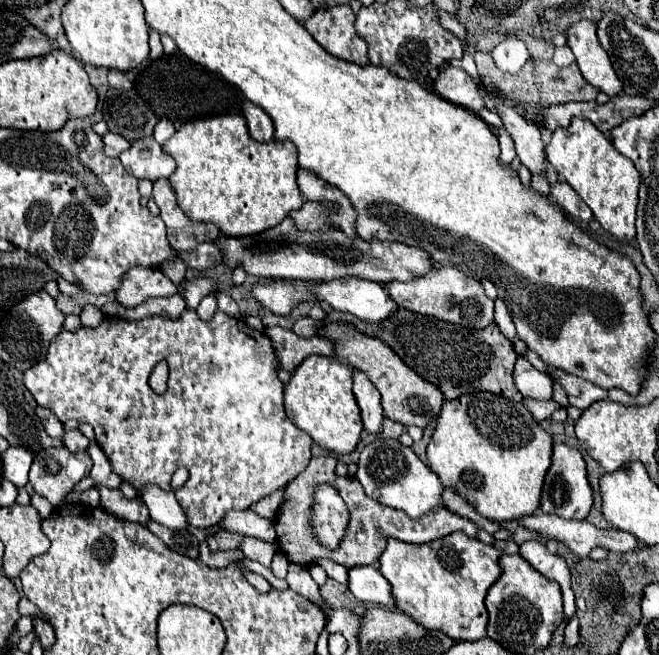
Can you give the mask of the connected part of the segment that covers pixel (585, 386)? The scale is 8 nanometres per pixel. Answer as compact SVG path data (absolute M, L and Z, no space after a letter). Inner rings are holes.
M549 367L549 369L551 369L549 373L553 373L553 377L567 391L569 405L573 405L573 407L577 407L581 411L587 409L591 403L601 401L601 399L607 397L607 389L603 389L603 387L597 387L597 385L593 385L589 381L583 381L579 377L573 377L573 375L567 375L567 373L559 371L559 369L553 369L553 367Z

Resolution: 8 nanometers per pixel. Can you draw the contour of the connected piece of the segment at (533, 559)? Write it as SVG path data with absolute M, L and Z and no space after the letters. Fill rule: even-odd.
M527 541L521 545L521 555L547 579L553 579L561 585L563 593L563 609L565 609L565 619L569 619L575 613L575 595L571 589L571 571L563 557L557 553L551 553L543 543L539 541Z

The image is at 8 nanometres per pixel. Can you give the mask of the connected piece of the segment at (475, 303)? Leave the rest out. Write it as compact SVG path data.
M437 265L433 271L429 271L423 277L417 277L407 283L393 281L385 287L391 299L407 311L431 315L435 319L457 323L469 329L485 329L487 325L493 323L493 299L485 295L481 283L475 277L465 275L461 269L453 265Z

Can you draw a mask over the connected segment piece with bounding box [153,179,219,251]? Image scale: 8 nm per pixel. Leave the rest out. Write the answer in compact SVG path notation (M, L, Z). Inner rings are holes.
M167 179L153 183L153 199L161 209L161 219L167 225L167 237L175 251L193 251L197 245L219 237L219 229L215 229L215 225L191 221L181 211Z

